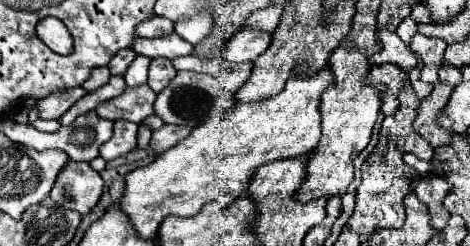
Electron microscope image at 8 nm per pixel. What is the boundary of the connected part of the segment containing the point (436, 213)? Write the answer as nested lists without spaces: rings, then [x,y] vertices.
[[[426,176],[418,182],[418,186],[414,190],[414,194],[424,202],[434,230],[442,230],[448,222],[448,212],[444,210],[442,200],[450,188],[452,186],[448,182],[444,182],[440,176],[430,176],[430,178]]]

